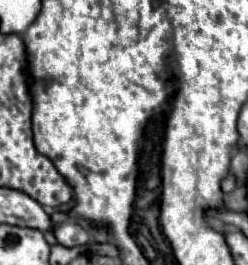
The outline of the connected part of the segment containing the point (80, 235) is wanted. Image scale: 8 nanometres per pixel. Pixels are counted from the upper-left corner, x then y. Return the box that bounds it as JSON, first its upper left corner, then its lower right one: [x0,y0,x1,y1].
[54,223,90,247]

